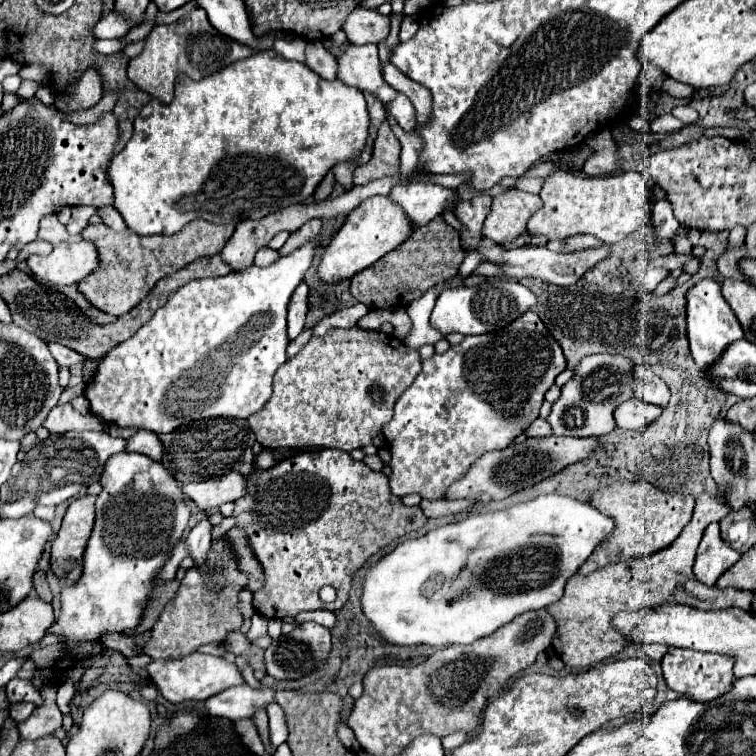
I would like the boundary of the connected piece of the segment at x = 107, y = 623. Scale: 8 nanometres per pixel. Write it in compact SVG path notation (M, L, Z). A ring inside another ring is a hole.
M123 451L113 455L105 465L99 483L103 491L95 501L95 525L83 553L83 573L77 583L61 589L61 613L49 627L49 633L57 635L63 645L63 657L49 667L55 679L63 679L69 669L79 665L79 659L73 655L75 645L95 643L107 633L123 633L125 629L135 629L139 625L143 611L155 593L155 577L173 553L177 541L183 537L191 515L181 491L181 483L173 477L173 473L169 473L159 461L153 461L141 453Z

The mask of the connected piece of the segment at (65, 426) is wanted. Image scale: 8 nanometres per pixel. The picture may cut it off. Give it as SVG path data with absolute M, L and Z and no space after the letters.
M65 403L65 405L55 405L51 409L47 419L43 421L43 427L49 433L61 435L61 433L67 433L67 431L99 431L105 425L97 417L81 415L79 411L75 411L71 407L71 403Z

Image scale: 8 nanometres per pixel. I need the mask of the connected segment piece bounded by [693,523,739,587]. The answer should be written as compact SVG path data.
M709 523L703 539L697 549L697 559L693 565L693 573L697 581L707 587L715 587L717 579L739 559L737 551L733 551L719 533L719 523Z

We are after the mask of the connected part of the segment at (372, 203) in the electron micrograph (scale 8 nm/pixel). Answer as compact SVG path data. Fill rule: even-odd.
M383 195L365 199L357 209L353 209L347 215L341 229L333 235L333 239L323 255L323 261L319 265L319 279L325 283L337 283L341 279L353 277L355 273L367 269L369 265L379 261L383 255L387 255L389 251L393 251L401 243L405 243L409 239L409 235L413 233L413 229L415 227L411 223L411 219L407 219L401 205L397 205L393 199L383 197Z

